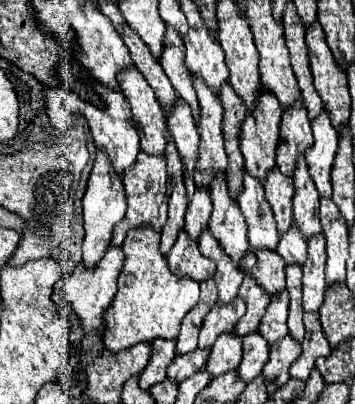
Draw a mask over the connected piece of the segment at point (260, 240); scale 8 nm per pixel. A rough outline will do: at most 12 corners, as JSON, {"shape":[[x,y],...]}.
{"shape":[[246,173],[238,205],[248,251],[274,251],[278,231],[264,185]]}

